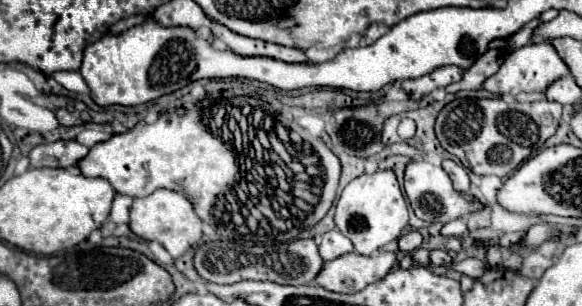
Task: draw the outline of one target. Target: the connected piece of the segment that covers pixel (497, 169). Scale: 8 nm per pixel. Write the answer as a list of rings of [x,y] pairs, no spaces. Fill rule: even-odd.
[[[458,98],[440,110],[436,120],[436,138],[446,152],[456,156],[462,166],[474,174],[494,174],[504,178],[556,132],[560,118],[562,104],[550,100],[506,104],[500,98]]]

